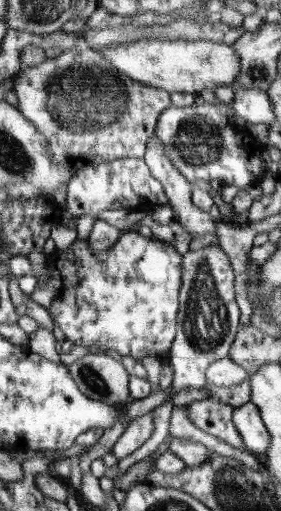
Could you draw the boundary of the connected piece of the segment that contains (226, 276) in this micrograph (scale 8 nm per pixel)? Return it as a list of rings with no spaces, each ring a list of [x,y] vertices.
[[[219,244],[197,252],[191,252],[189,248],[181,266],[183,271],[178,296],[177,335],[167,357],[173,370],[170,388],[174,392],[186,387],[202,388],[206,384],[207,367],[213,361],[228,356],[241,320],[235,296],[235,271]]]

